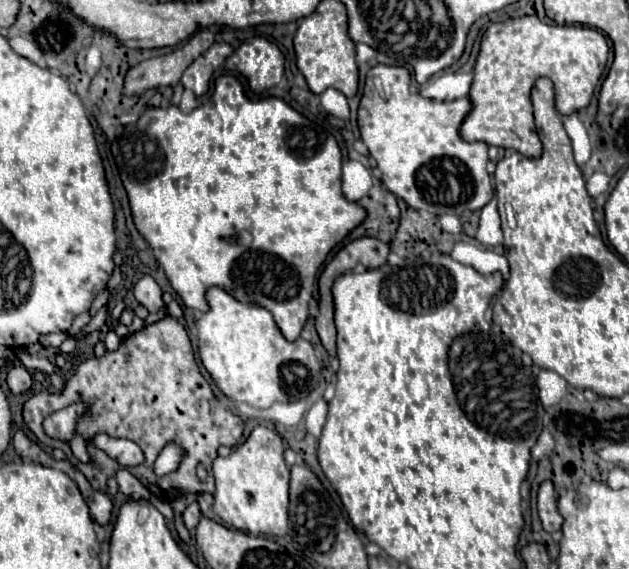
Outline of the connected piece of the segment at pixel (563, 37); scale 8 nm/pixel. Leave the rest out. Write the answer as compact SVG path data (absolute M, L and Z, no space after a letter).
M522 16L510 18L506 22L494 22L486 28L480 40L480 52L474 64L474 82L470 88L470 102L472 110L466 114L464 122L460 124L460 136L466 142L486 142L490 146L512 148L522 156L538 158L542 154L542 146L534 128L532 116L532 102L530 102L530 88L536 78L548 76L556 88L555 106L560 114L574 114L576 110L590 104L594 88L606 68L608 60L608 44L600 30L588 26L558 26L546 24L538 20L538 16Z

